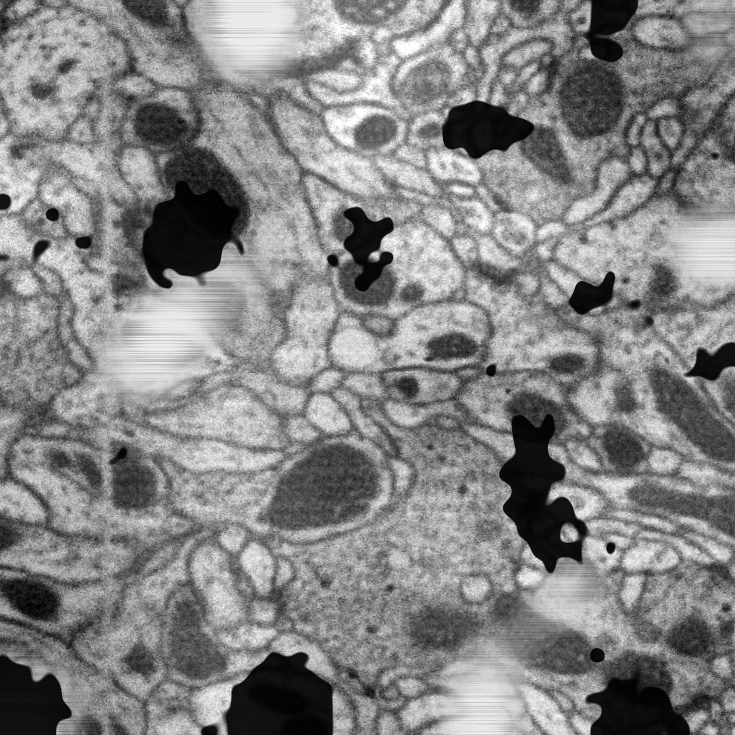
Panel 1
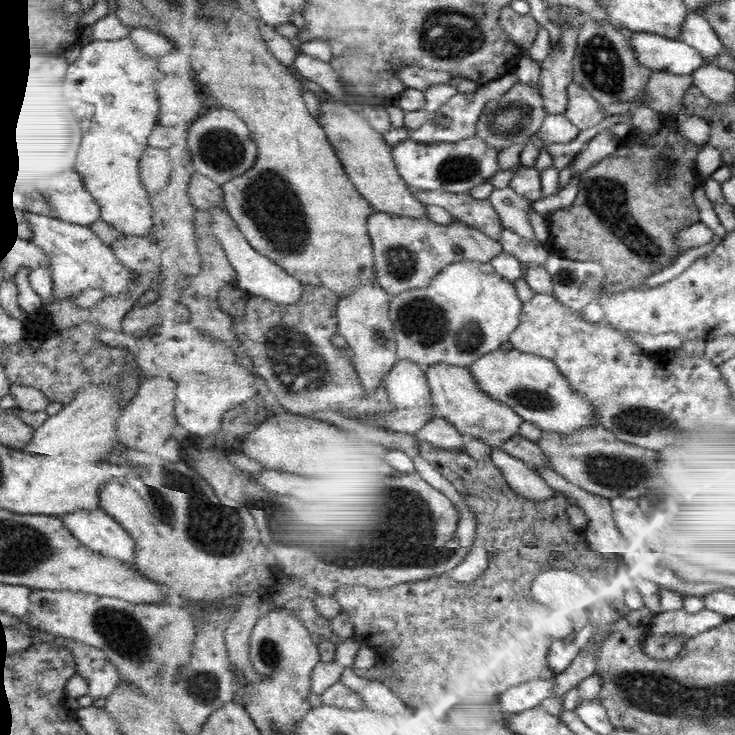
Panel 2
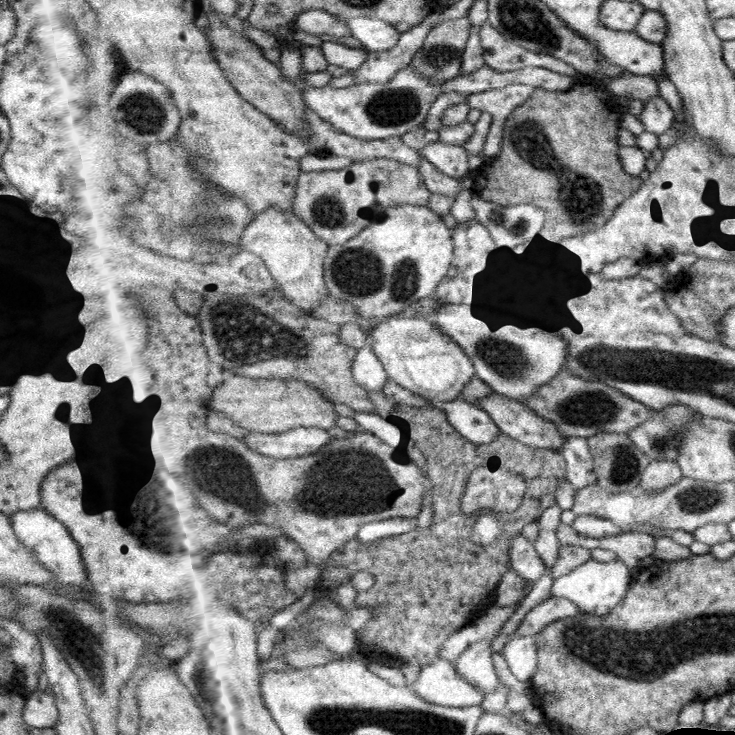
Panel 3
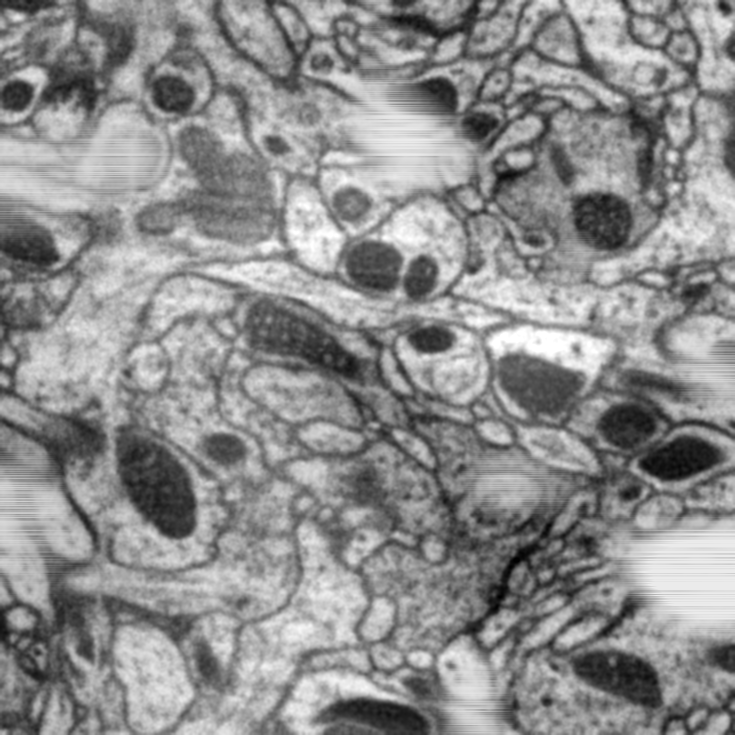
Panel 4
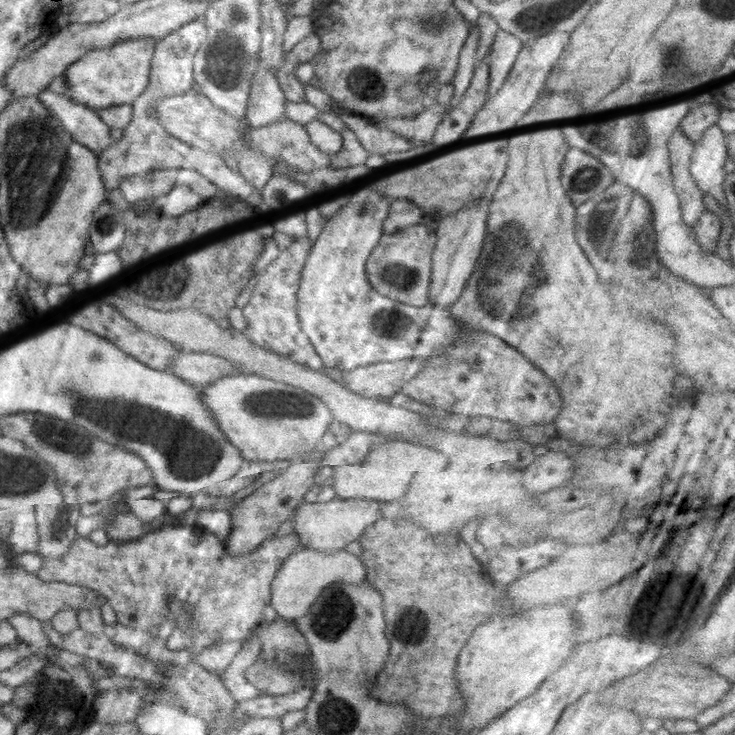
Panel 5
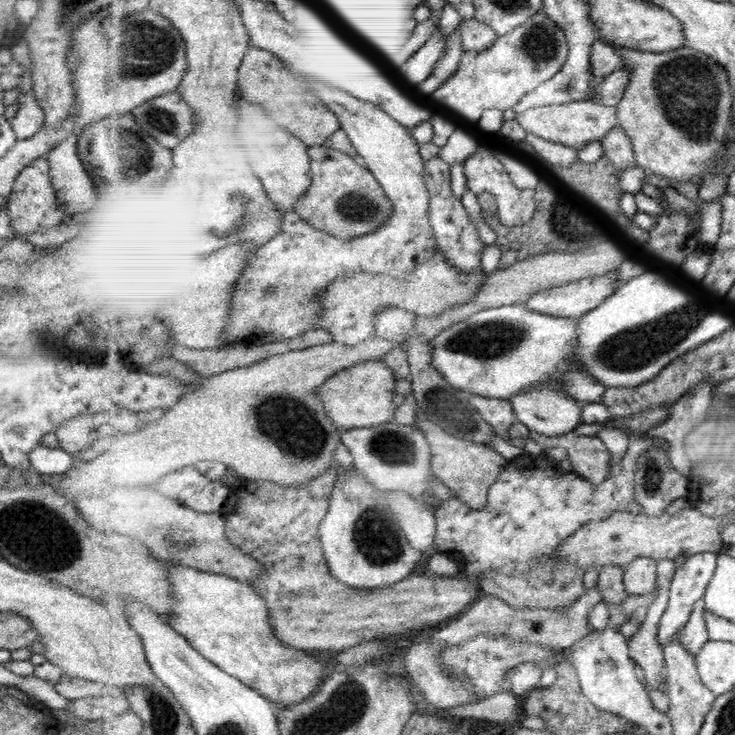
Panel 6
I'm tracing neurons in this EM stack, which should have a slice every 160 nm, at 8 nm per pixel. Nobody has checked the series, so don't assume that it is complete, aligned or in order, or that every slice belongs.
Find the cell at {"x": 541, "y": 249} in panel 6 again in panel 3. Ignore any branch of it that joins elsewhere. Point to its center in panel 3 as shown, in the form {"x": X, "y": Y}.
{"x": 561, "y": 151}

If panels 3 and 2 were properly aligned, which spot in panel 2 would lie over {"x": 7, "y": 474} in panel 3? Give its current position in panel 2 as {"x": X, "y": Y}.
{"x": 80, "y": 483}

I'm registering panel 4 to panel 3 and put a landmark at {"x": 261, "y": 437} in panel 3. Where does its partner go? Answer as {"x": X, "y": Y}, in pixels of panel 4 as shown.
{"x": 269, "y": 426}

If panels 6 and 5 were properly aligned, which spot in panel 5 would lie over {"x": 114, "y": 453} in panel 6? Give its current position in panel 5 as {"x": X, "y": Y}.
{"x": 591, "y": 521}

